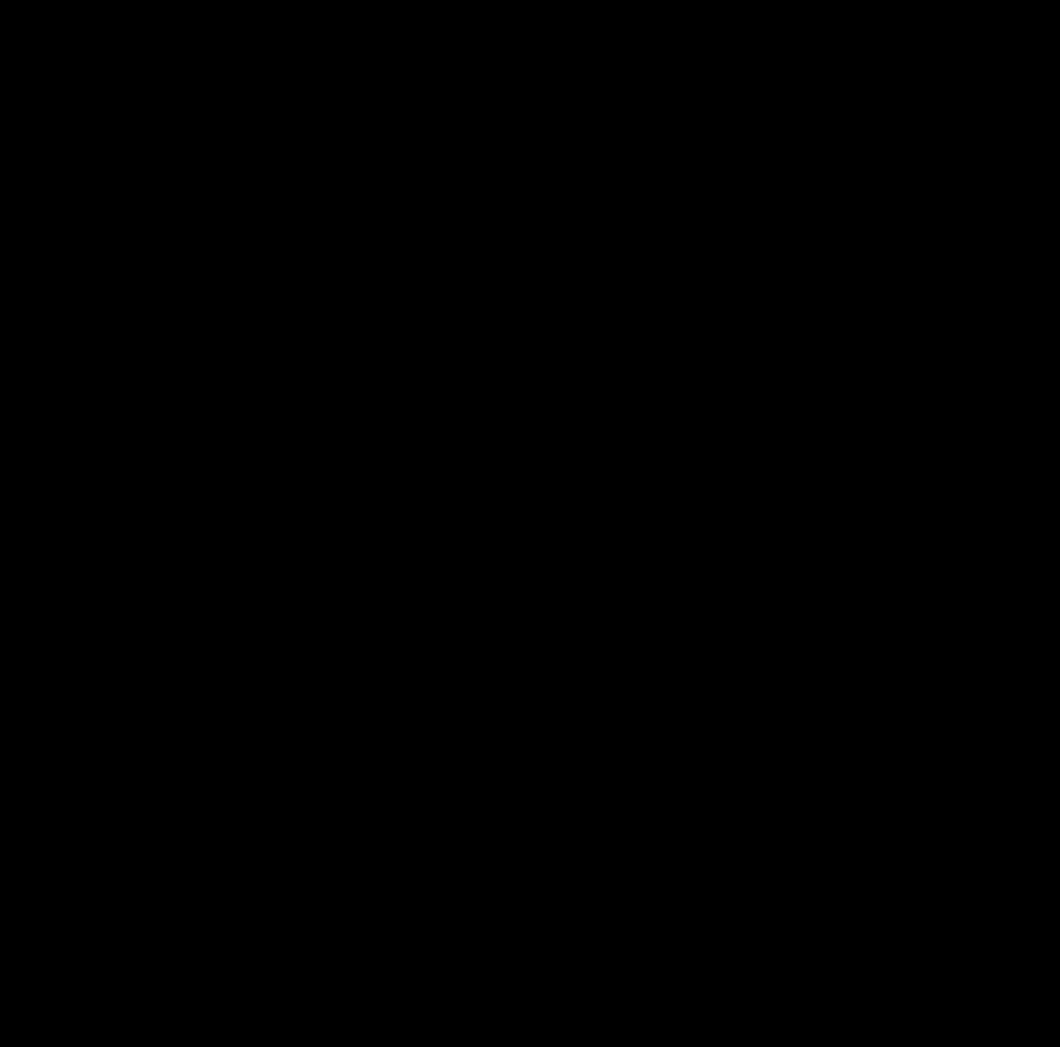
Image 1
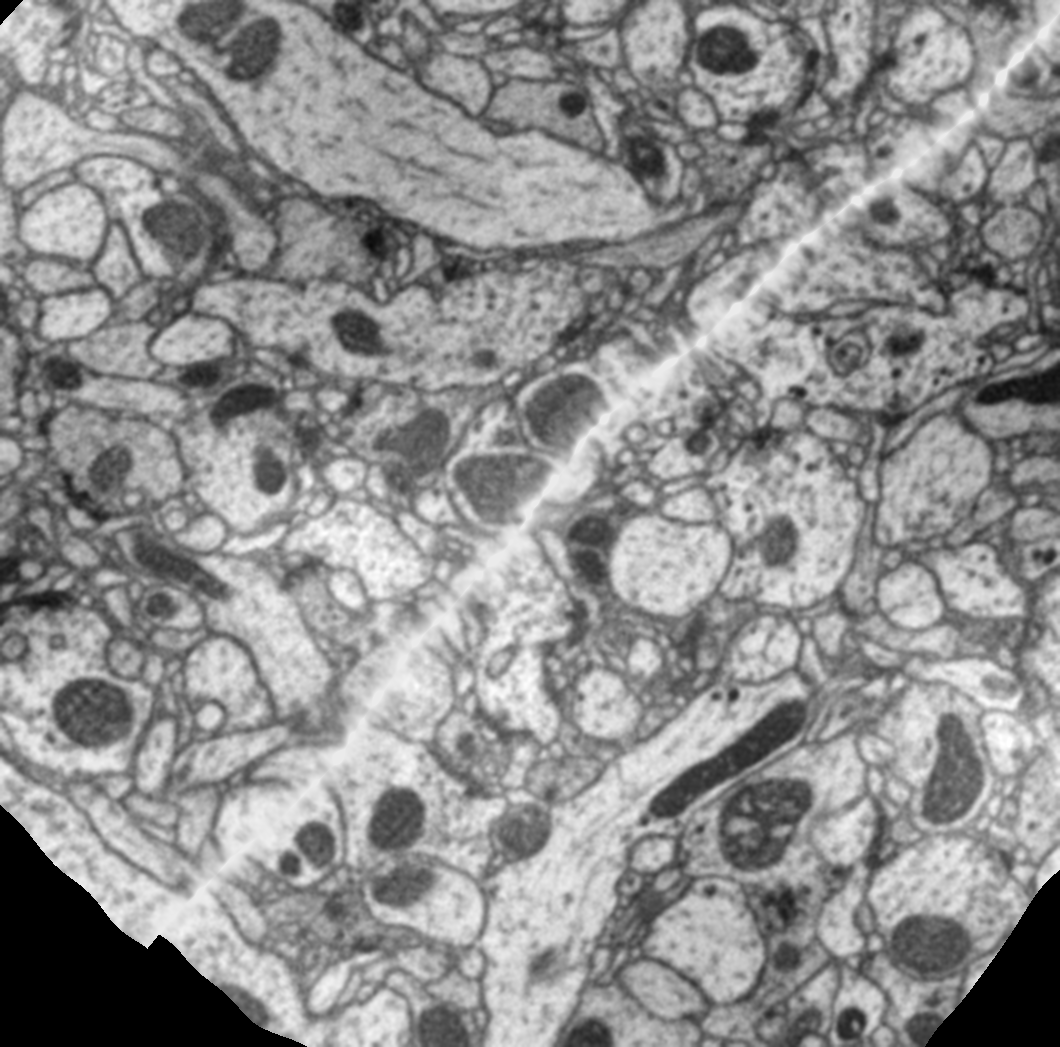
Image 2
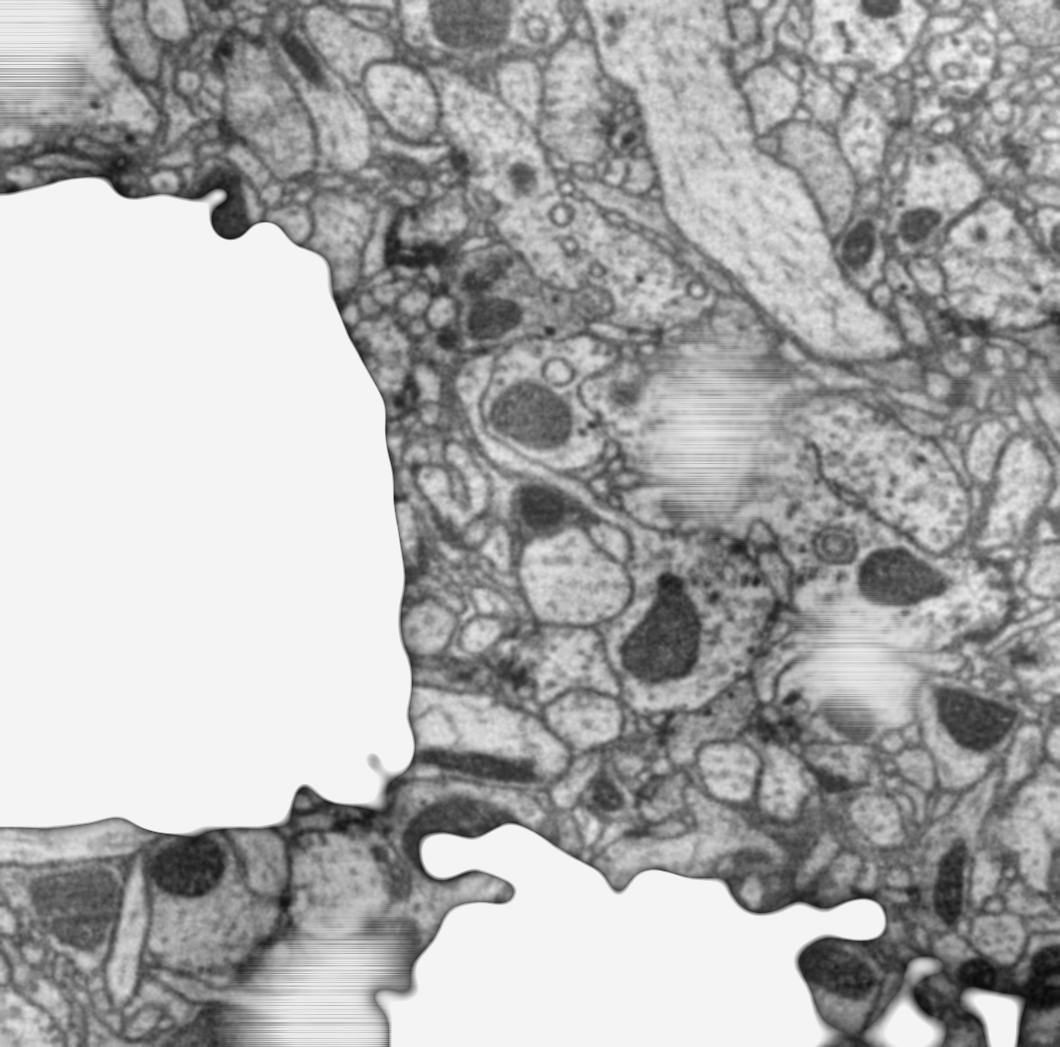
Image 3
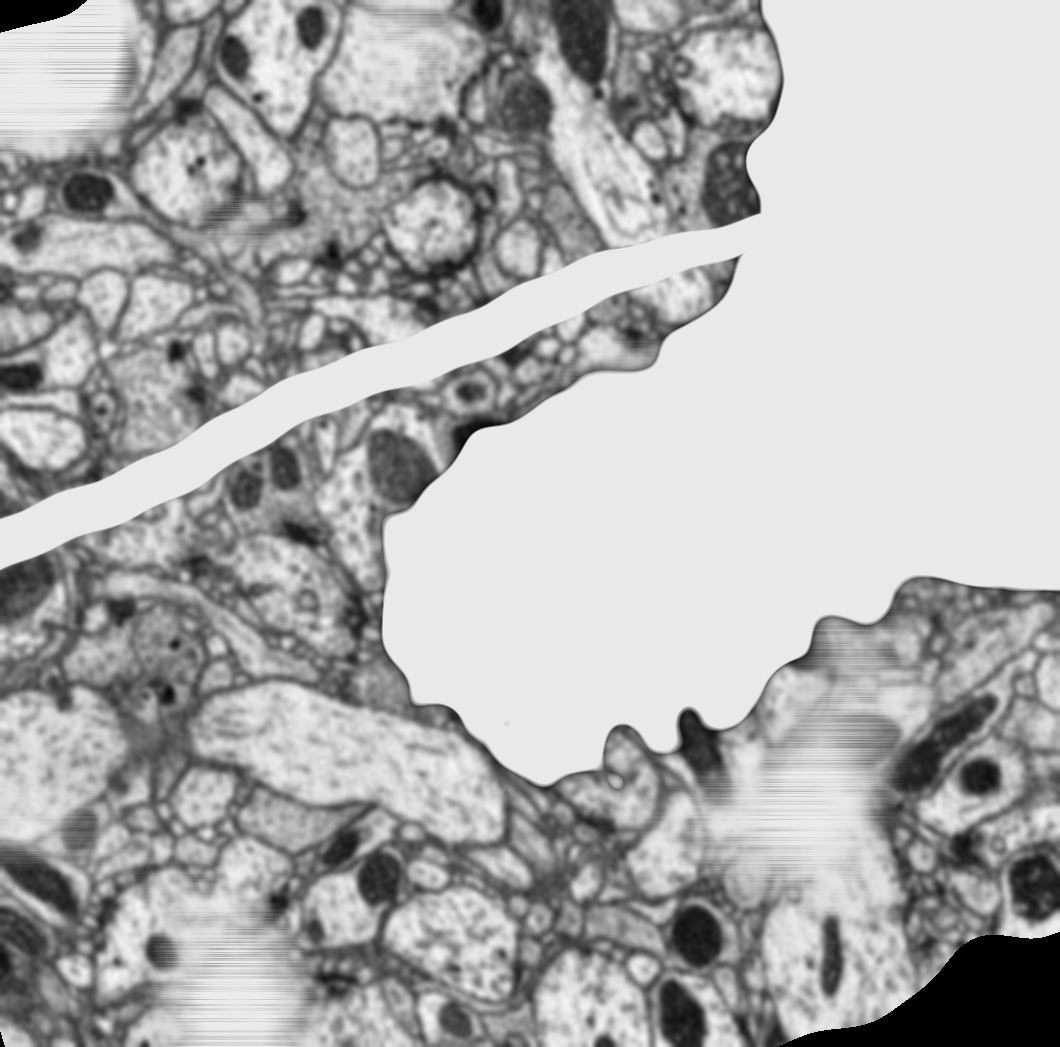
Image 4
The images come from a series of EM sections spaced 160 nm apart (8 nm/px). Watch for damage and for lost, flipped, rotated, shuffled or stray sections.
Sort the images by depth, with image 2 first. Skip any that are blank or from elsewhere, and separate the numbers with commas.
2, 3, 4

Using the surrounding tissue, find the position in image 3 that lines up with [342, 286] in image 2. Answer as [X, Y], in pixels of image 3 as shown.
[547, 150]

